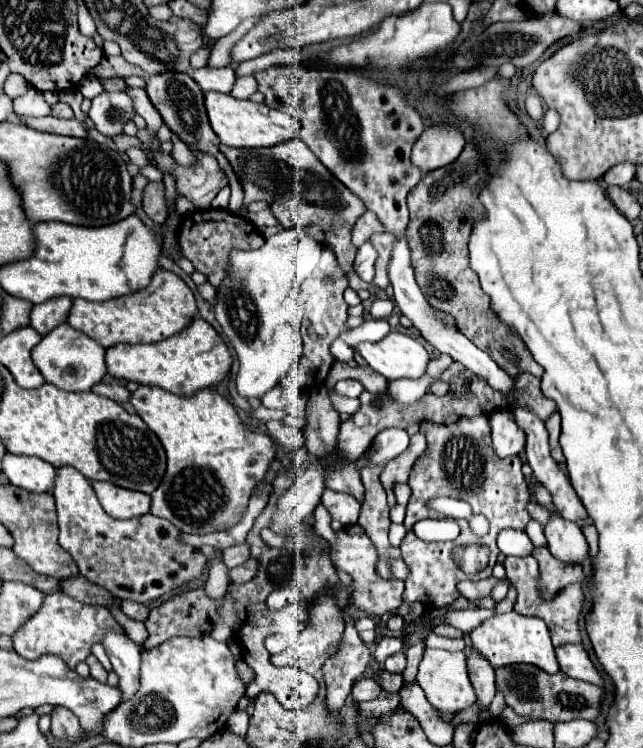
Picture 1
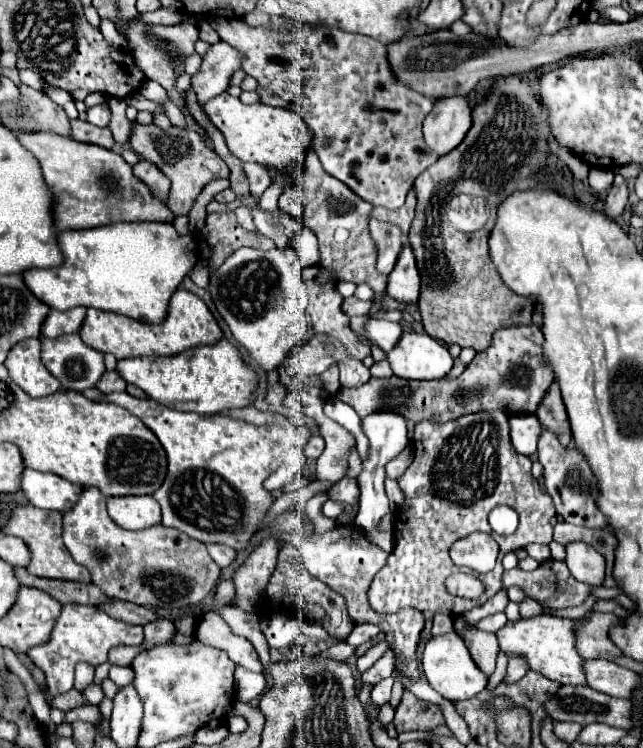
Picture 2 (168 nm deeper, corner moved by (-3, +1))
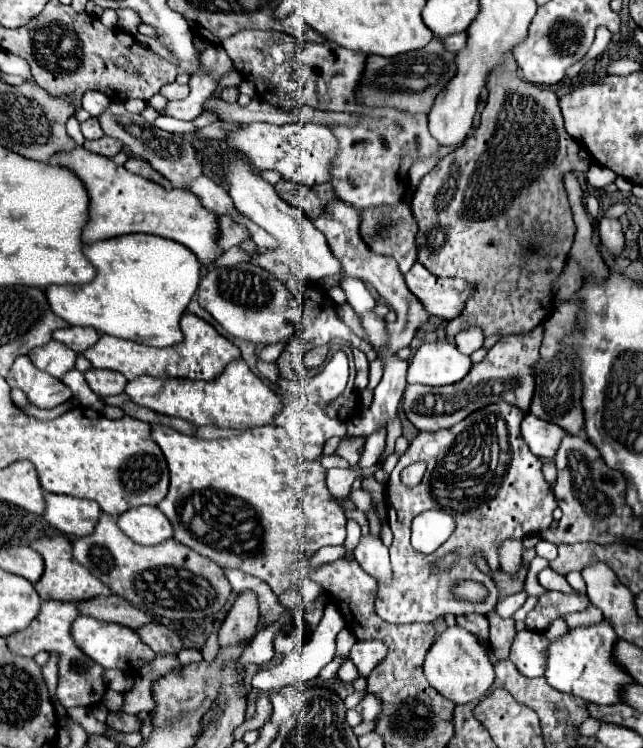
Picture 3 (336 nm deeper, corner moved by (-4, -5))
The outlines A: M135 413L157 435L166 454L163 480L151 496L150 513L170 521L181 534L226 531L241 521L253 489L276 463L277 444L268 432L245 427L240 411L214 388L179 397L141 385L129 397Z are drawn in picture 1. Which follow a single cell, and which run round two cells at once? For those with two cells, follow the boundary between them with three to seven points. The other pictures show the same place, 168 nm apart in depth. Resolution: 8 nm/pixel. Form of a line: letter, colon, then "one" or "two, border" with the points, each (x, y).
A: one

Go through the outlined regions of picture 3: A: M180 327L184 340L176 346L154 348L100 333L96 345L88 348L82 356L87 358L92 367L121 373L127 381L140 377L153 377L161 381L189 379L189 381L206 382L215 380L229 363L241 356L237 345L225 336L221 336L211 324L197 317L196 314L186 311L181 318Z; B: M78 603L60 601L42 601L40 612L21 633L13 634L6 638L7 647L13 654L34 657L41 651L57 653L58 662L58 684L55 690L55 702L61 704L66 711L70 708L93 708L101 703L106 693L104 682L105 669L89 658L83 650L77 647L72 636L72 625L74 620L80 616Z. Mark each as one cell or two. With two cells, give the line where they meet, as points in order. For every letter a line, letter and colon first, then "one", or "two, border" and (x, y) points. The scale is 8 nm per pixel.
A: one
B: one

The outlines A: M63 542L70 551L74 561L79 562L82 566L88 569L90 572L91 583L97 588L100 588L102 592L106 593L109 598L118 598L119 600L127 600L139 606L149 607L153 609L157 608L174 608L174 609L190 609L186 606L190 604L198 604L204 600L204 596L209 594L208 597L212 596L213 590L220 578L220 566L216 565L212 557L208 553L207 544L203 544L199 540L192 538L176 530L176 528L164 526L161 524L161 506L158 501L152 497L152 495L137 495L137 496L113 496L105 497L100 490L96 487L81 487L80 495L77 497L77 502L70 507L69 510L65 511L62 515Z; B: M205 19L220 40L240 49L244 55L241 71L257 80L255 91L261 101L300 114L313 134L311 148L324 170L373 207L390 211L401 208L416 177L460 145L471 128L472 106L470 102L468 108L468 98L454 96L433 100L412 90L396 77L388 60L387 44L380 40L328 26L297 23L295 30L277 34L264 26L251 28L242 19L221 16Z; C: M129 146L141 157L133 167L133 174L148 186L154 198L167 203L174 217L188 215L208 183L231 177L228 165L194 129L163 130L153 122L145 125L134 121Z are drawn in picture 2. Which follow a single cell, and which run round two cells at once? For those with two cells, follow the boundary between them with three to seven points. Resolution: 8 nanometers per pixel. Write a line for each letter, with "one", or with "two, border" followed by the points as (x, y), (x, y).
A: two, border (107, 497), (105, 499), (107, 513), (126, 529), (142, 529), (149, 525), (160, 523)
B: two, border (435, 100), (423, 119), (422, 136), (425, 145), (438, 157)
C: two, border (141, 159), (145, 158), (151, 161), (169, 180), (170, 186), (167, 202)

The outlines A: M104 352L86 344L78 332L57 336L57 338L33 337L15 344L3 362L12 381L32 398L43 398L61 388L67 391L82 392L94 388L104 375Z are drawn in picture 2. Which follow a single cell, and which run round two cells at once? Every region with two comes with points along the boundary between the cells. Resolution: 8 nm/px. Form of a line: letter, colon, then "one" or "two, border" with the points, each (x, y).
A: two, border (41, 339), (40, 360), (61, 387)

